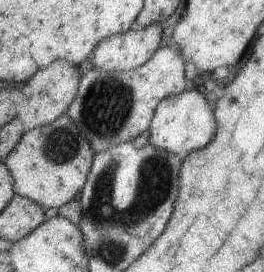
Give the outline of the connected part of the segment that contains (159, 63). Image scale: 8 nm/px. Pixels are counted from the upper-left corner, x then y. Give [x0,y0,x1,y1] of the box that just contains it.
[66,46,185,153]

